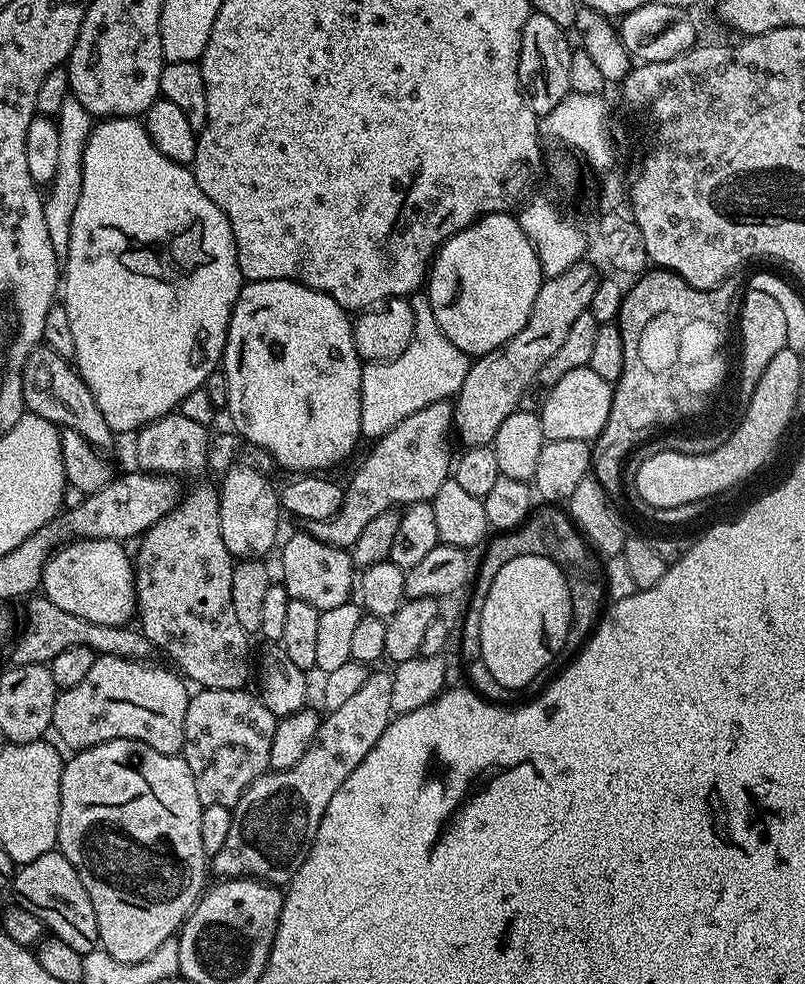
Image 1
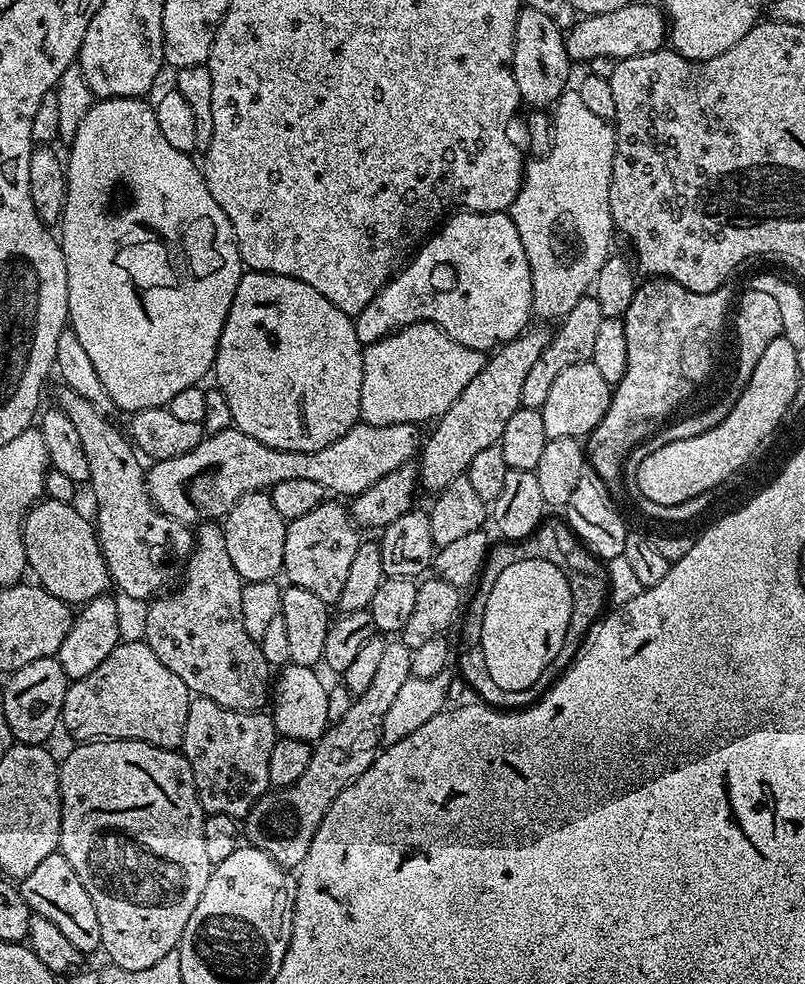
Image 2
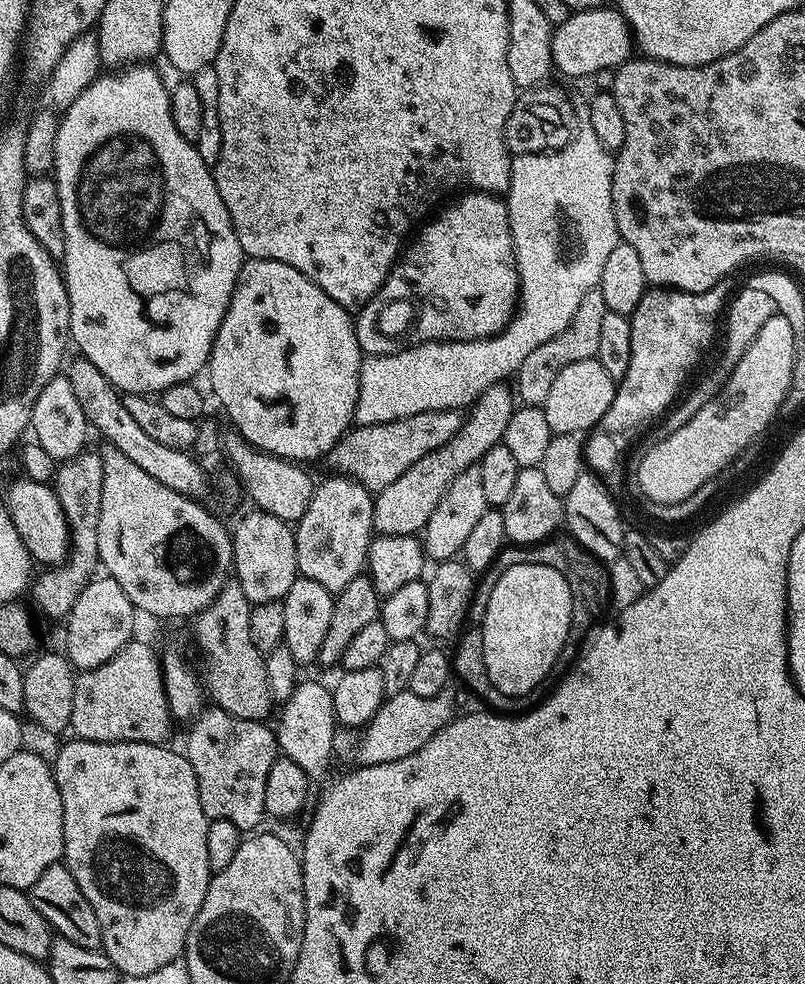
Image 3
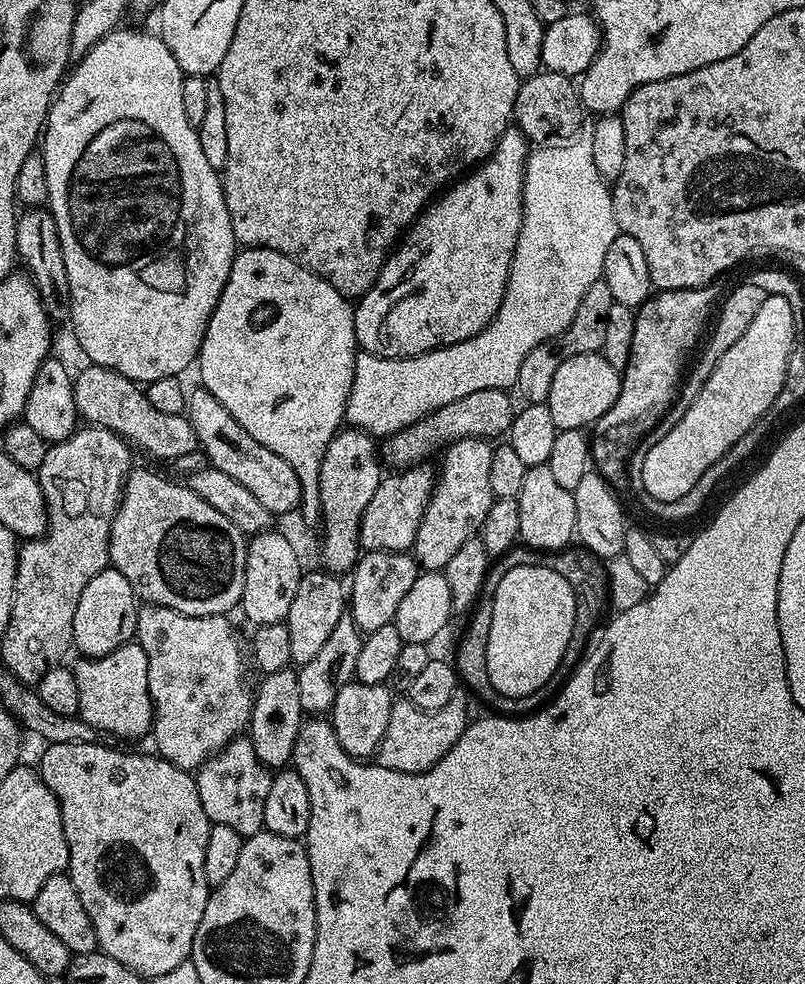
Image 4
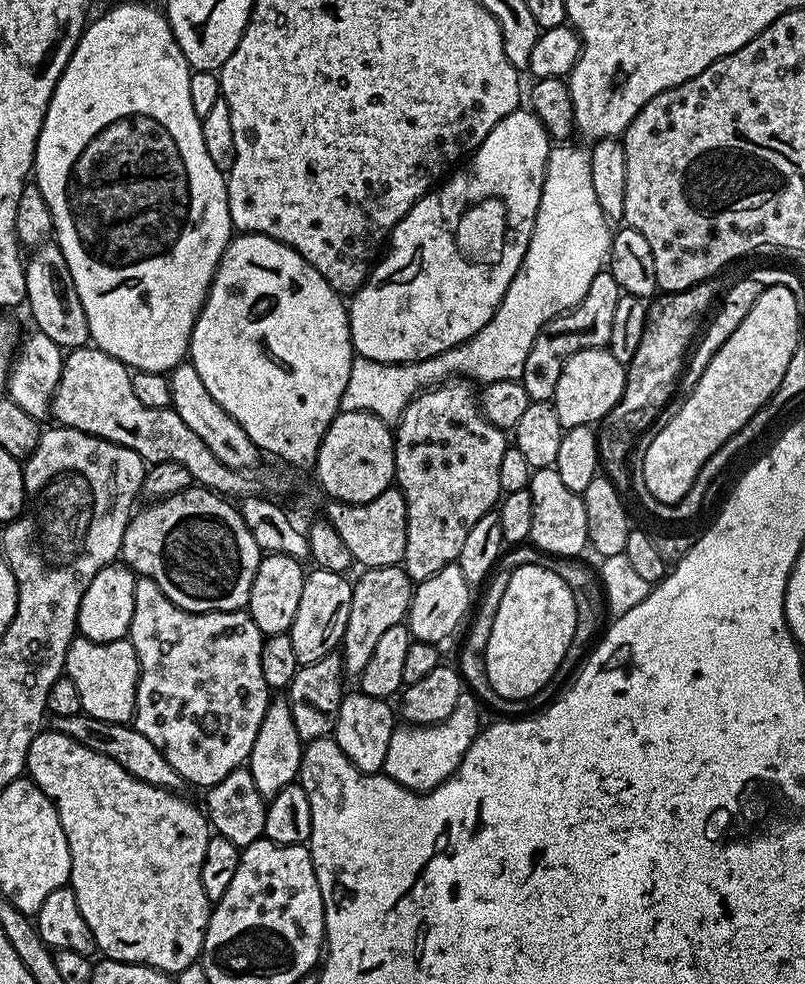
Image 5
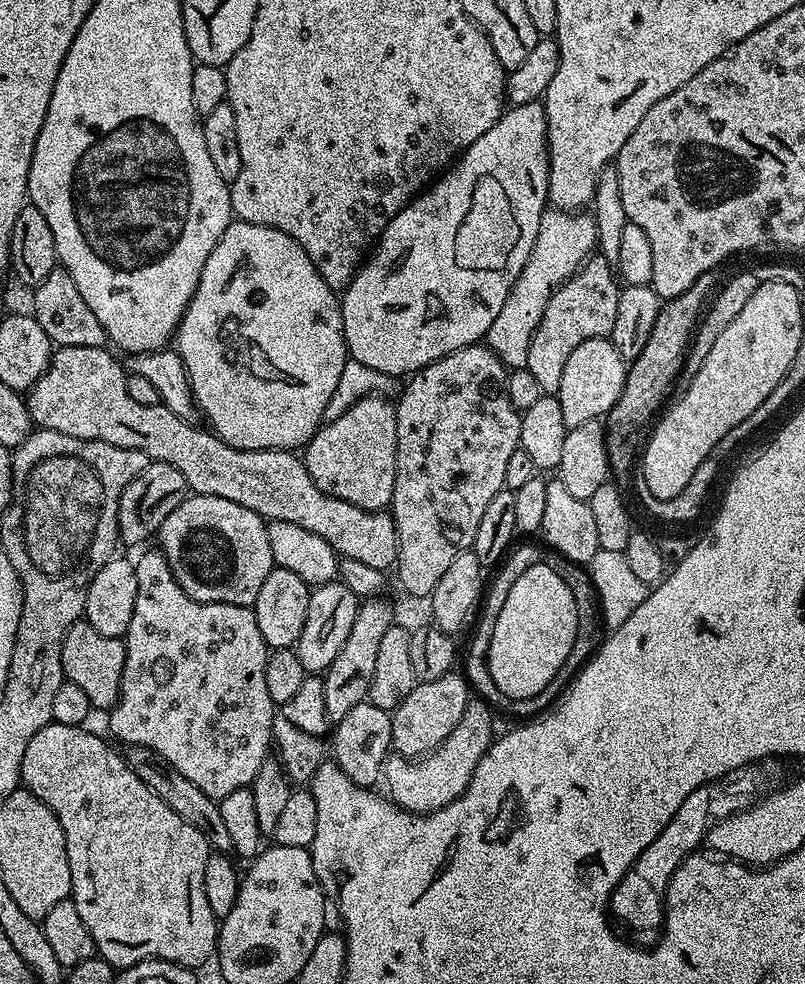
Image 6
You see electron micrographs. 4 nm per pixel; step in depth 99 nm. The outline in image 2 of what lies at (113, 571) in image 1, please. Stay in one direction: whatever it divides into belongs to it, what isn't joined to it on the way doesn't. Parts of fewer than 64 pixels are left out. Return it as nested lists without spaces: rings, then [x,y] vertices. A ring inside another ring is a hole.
[[[41,499],[24,517],[24,559],[40,587],[65,600],[69,606],[83,606],[99,600],[110,588],[108,563],[100,549],[93,521],[76,509],[75,503]]]

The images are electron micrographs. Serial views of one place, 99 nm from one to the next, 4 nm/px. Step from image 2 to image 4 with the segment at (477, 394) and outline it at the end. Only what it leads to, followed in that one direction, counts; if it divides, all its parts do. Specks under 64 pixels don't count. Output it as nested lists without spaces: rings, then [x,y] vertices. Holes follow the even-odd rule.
[[[421,462],[411,468],[393,471],[393,476],[385,475],[381,479],[374,498],[370,498],[370,506],[362,514],[360,523],[360,546],[361,549],[370,552],[408,552],[412,543],[416,541],[418,526],[422,522],[422,514],[432,497],[432,491],[436,489],[437,473],[431,463]]]

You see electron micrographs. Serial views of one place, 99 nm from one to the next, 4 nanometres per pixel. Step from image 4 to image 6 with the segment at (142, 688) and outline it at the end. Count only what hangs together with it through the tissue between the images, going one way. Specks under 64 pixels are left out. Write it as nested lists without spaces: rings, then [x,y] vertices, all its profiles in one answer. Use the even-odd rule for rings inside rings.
[[[77,622],[70,626],[62,642],[62,670],[65,681],[78,686],[90,698],[93,709],[111,710],[120,699],[122,670],[126,662],[124,640],[118,636],[98,634],[94,626],[87,622]]]

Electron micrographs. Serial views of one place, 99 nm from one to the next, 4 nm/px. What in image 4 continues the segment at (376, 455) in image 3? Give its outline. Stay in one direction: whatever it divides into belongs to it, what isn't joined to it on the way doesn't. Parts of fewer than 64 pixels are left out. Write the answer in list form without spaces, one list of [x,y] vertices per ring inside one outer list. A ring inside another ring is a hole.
[[[503,388],[478,390],[475,394],[466,394],[458,402],[450,402],[428,416],[423,416],[418,422],[398,430],[387,437],[382,444],[382,460],[385,465],[393,464],[396,470],[411,468],[429,459],[431,452],[439,453],[456,440],[482,440],[507,437],[510,426],[518,411],[517,405],[512,405],[509,393]]]

